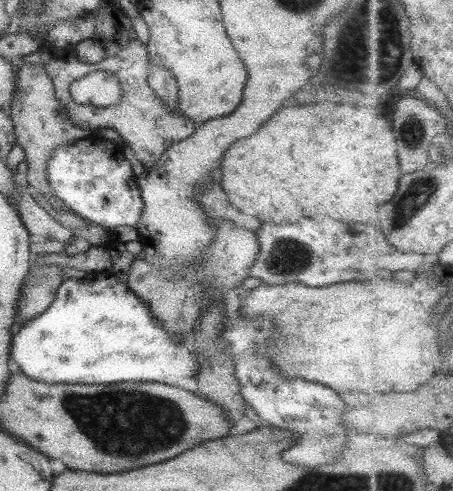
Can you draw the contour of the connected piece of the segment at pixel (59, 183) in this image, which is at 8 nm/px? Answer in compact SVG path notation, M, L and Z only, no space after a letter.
M101 136L87 137L62 144L49 157L47 184L70 210L80 218L102 228L135 227L142 215L142 198L131 165L119 144Z

